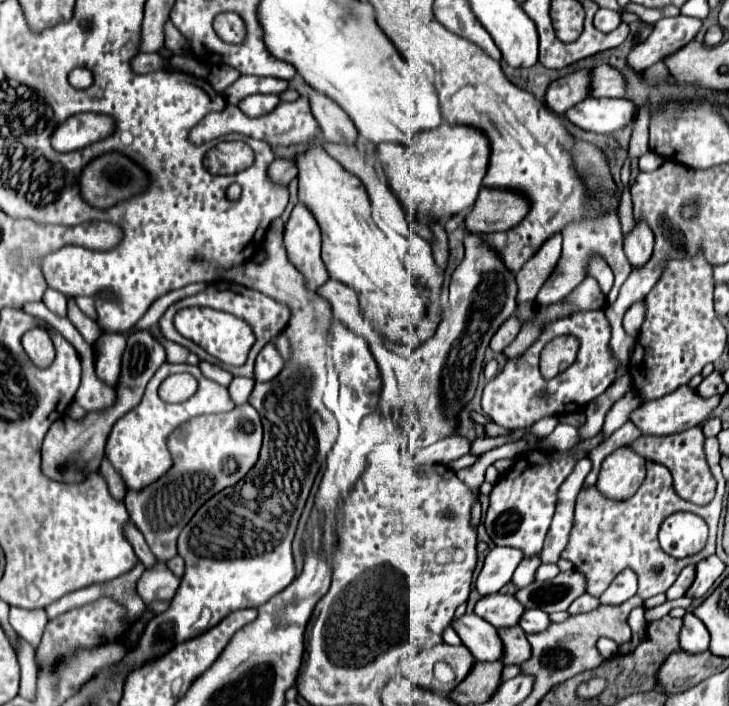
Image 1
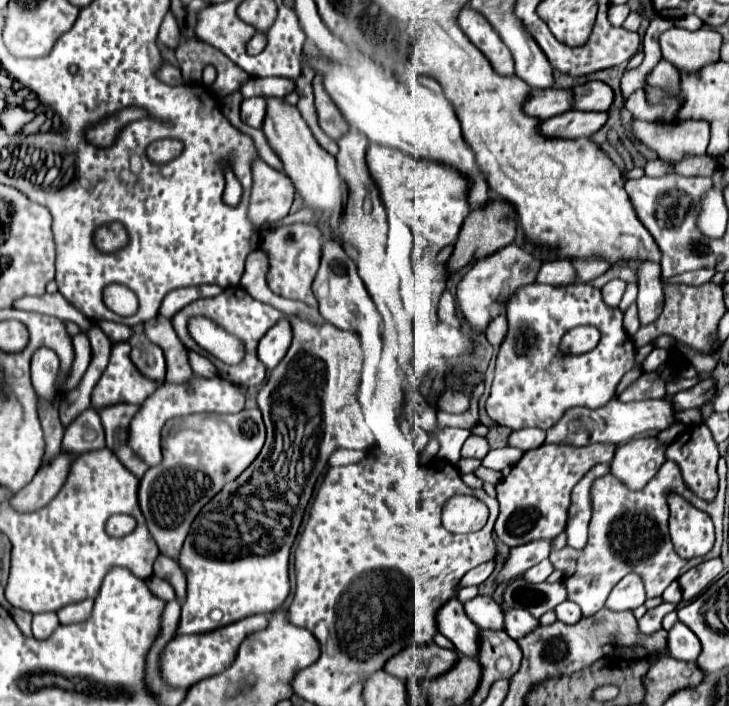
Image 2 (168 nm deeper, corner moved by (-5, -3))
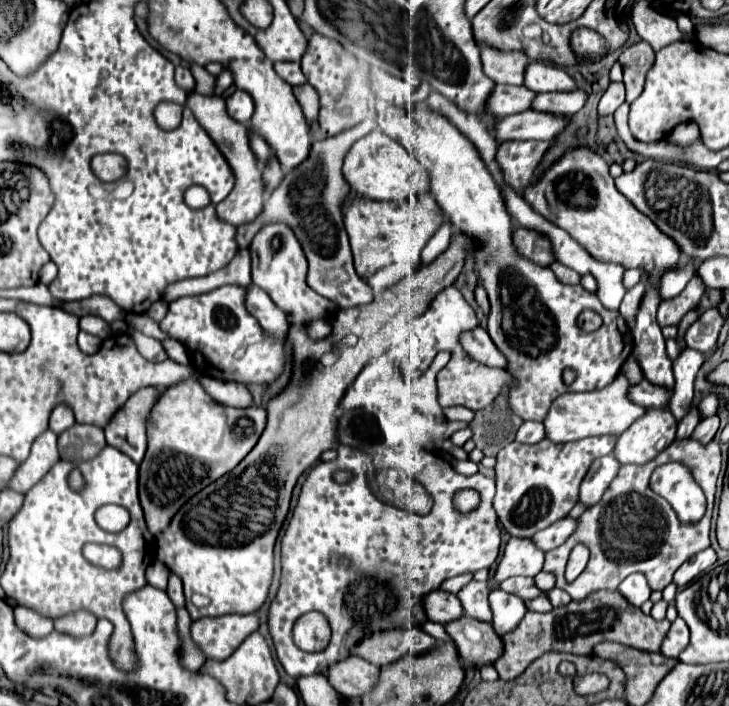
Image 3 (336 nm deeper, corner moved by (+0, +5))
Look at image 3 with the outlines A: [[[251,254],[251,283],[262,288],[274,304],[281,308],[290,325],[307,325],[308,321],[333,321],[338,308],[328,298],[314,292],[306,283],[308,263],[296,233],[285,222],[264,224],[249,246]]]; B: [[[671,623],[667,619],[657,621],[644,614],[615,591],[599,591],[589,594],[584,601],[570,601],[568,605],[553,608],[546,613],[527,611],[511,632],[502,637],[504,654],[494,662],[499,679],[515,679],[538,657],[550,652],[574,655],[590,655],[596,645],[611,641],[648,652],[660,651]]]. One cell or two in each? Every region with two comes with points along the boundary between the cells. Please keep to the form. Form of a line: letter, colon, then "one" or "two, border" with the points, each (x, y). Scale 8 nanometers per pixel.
A: one
B: one

